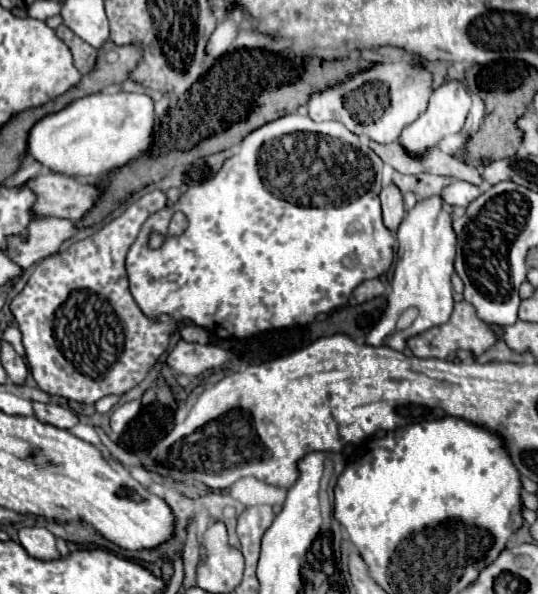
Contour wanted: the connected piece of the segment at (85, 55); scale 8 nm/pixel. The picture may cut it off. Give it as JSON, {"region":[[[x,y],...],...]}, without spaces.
{"region":[[[57,29],[57,35],[67,43],[67,47],[71,49],[73,53],[73,61],[75,61],[75,67],[79,69],[81,75],[85,75],[87,71],[91,71],[91,63],[93,61],[93,47],[87,45],[83,39],[79,39],[73,31],[69,29]]]}

